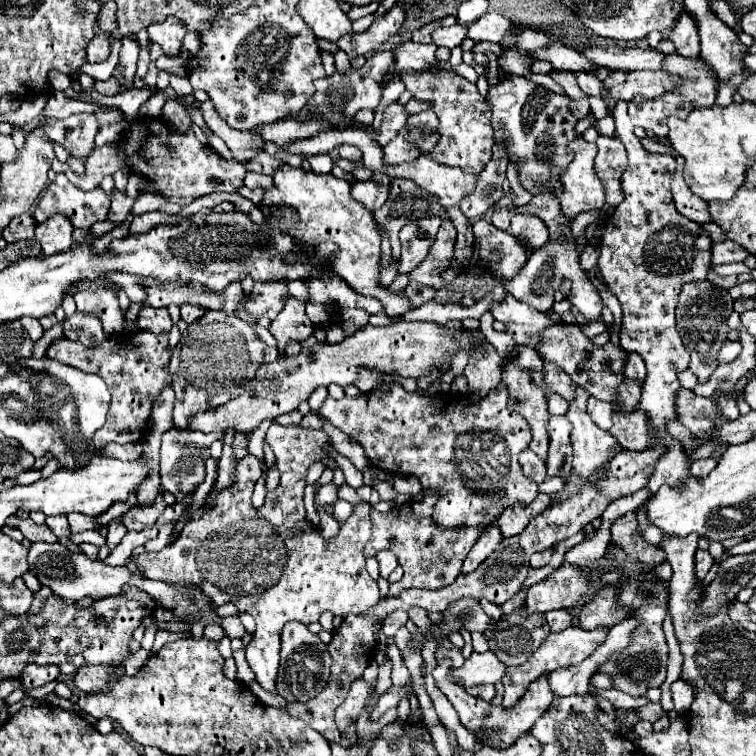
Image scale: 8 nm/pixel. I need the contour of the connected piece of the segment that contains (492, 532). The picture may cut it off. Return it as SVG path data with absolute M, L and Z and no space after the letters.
M497 524L487 526L487 528L483 530L483 534L479 536L479 540L475 542L475 546L471 548L471 552L467 554L467 558L465 558L461 570L463 570L465 574L467 574L467 572L473 572L473 570L483 562L483 558L487 558L487 556L495 550L495 546L499 546L499 542L501 542L501 532L499 532Z

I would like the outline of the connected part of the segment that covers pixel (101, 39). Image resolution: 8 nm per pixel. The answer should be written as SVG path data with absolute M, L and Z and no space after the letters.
M103 35L95 36L89 42L87 49L87 62L100 63L108 58L110 55L110 43Z

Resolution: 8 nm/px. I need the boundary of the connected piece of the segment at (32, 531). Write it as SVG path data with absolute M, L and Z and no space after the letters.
M17 514L9 516L5 526L11 526L11 528L21 530L23 536L25 536L29 542L39 542L39 540L43 540L43 542L55 542L55 540L57 540L55 534L49 530L47 524L35 524L33 520L29 520L29 518L19 518Z

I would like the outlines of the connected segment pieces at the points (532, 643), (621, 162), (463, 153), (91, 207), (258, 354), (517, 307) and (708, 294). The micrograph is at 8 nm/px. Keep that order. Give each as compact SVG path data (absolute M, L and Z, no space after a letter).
M515 608L513 612L493 622L483 632L483 636L491 652L505 666L519 666L541 646L549 632L551 630L543 614L537 612L529 616L523 608Z
M597 138L597 158L595 158L595 172L605 188L605 202L609 206L617 206L623 200L621 192L621 174L627 168L627 154L619 138Z
M403 70L401 80L407 88L407 92L413 94L415 100L427 102L431 110L439 118L439 140L433 150L421 152L429 158L433 158L439 164L451 164L459 166L461 170L467 170L467 174L479 174L487 160L491 158L493 138L491 138L491 112L487 106L487 100L479 94L477 84L469 82L467 78L447 72L447 70Z
M65 174L57 178L43 192L33 216L37 224L43 224L53 214L63 214L75 228L89 228L97 220L105 220L109 214L109 196L101 186L83 192L75 188Z
M209 310L203 318L195 320L189 324L187 332L181 336L179 344L173 348L169 370L171 370L171 380L173 380L173 390L175 390L175 406L173 406L173 420L179 428L187 428L187 418L199 410L211 410L217 408L231 398L243 394L243 388L249 380L255 378L257 368L263 364L267 344L257 336L257 332L251 328L249 322L229 316L223 310Z
M511 296L503 304L495 304L491 308L491 314L495 320L503 322L505 326L515 326L515 342L519 346L523 346L523 338L531 338L531 348L545 342L541 330L555 324L563 324L563 322L555 322L549 316L549 312L539 312L533 306L517 302Z
M699 280L691 284L683 284L681 296L679 296L679 306L677 306L677 330L681 334L681 340L691 354L691 364L689 370L699 378L699 382L705 382L711 372L717 368L717 358L723 342L727 340L729 334L729 324L727 318L733 312L733 298L729 290L715 286L709 280Z

